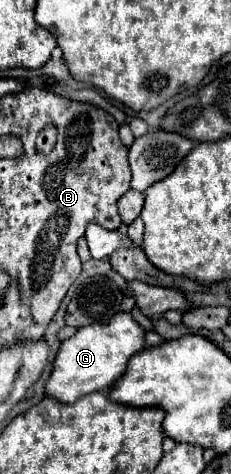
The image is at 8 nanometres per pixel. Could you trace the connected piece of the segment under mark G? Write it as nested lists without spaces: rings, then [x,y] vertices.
[[[131,312],[115,314],[105,322],[79,328],[71,338],[61,342],[55,356],[51,376],[45,384],[45,396],[61,404],[73,404],[77,398],[91,392],[107,392],[125,372],[129,358],[145,348],[145,330],[133,320]]]

